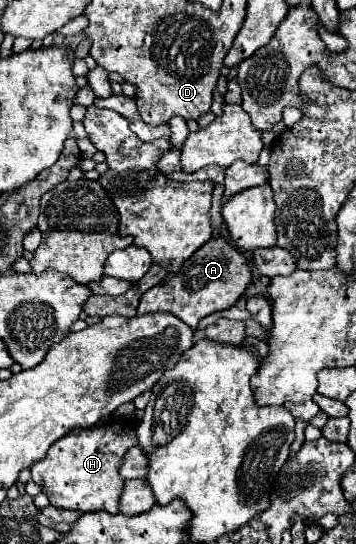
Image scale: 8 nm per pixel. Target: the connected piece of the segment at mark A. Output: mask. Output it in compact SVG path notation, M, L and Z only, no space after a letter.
M212 237L204 243L188 261L184 261L178 273L168 275L160 285L148 289L138 305L138 315L168 311L180 317L192 329L198 327L198 321L210 313L230 309L246 291L252 281L252 269L248 259L232 247L224 237Z

